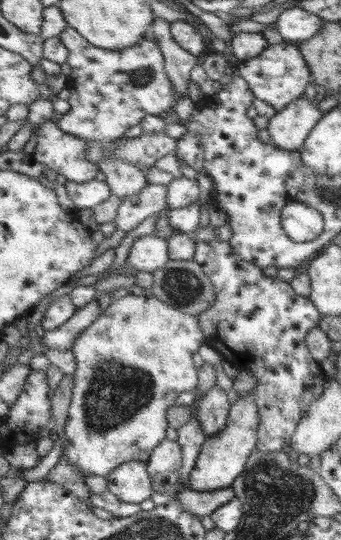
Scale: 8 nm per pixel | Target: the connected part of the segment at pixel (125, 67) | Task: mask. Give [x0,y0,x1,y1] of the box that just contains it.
[55,26,173,142]

